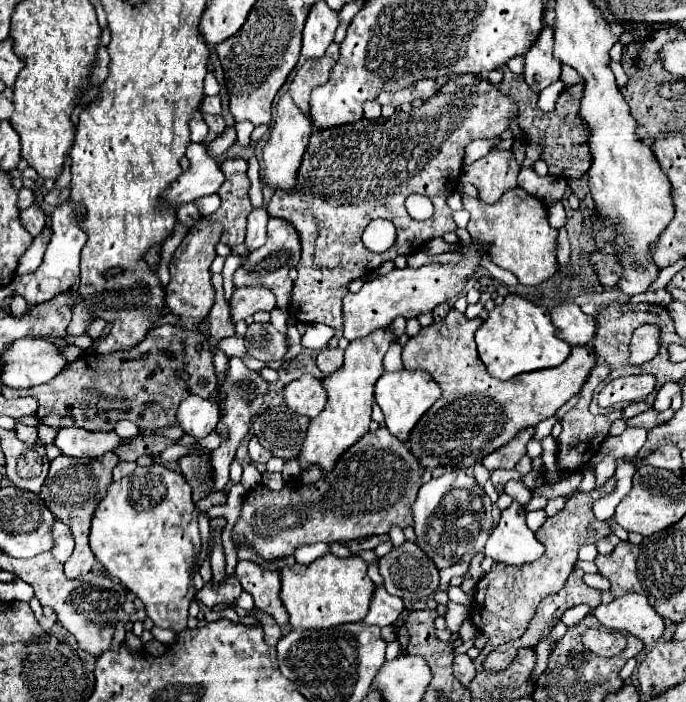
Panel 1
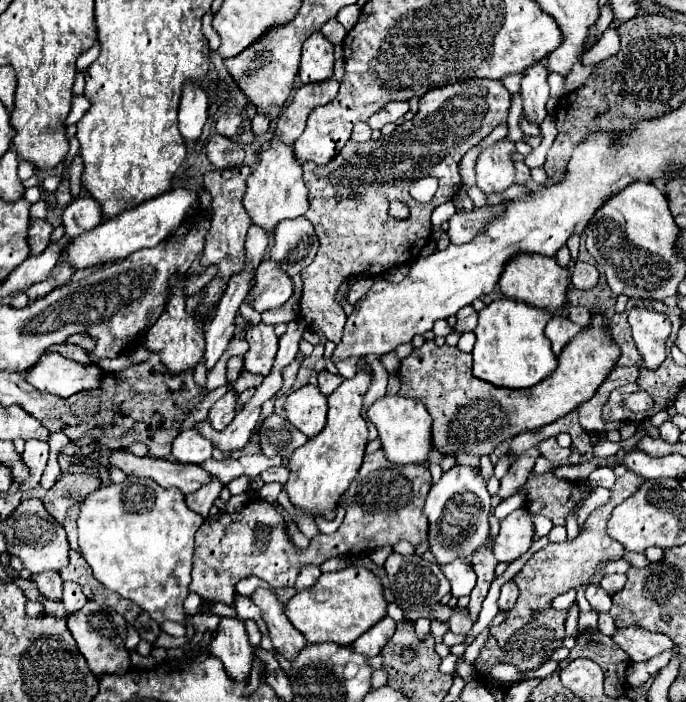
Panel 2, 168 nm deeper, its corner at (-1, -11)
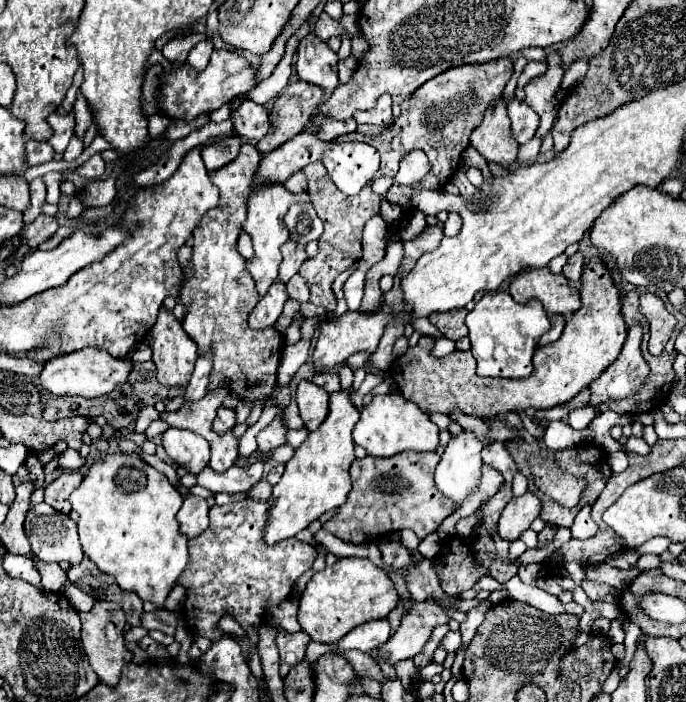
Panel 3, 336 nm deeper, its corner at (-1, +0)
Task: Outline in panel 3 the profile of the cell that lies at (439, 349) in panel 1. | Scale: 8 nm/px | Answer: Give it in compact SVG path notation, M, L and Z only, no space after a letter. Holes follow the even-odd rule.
M592 259L586 265L582 273L580 297L582 307L568 319L562 337L542 349L536 349L534 371L526 379L478 377L474 355L470 351L456 349L446 357L434 357L432 349L436 339L432 335L422 335L418 345L410 347L402 357L396 357L390 365L390 375L406 399L430 413L450 415L454 411L462 411L488 421L510 411L518 413L526 409L558 407L598 379L602 371L620 355L626 339L626 323L620 315L618 289L600 259Z

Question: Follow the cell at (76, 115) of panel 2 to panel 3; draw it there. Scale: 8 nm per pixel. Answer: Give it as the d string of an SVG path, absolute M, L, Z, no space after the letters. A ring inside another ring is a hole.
M74 111L70 113L52 113L48 117L50 127L54 129L54 137L48 141L56 153L62 153L74 135Z

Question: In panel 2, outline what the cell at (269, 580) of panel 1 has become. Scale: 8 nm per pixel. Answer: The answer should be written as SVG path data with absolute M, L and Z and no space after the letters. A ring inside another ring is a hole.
M260 588L252 596L252 602L256 606L260 606L260 610L262 610L262 618L268 624L268 634L270 634L272 646L292 662L298 656L300 648L306 646L306 638L286 618L274 592Z

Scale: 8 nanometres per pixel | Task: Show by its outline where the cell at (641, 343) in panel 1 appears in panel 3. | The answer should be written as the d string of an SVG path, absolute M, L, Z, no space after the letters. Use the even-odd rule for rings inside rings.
M632 325L618 359L596 381L590 383L590 407L598 409L600 403L606 403L610 399L624 399L640 391L650 373L648 363L640 355L640 341L642 329L638 325Z

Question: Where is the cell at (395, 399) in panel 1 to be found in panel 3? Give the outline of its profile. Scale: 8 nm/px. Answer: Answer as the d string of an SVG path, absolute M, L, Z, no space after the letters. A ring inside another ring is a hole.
M400 393L374 395L372 403L362 409L352 437L374 457L392 457L400 451L436 451L438 447L438 427L430 421L430 415Z

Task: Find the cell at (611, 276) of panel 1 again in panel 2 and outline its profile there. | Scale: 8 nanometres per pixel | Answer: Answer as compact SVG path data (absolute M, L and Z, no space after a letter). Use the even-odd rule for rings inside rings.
M576 262L574 272L572 272L572 284L578 290L586 290L586 288L594 288L598 284L598 268L586 262Z

